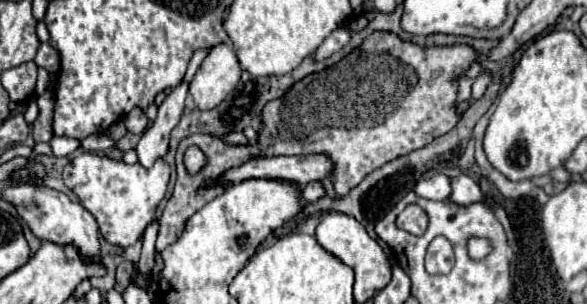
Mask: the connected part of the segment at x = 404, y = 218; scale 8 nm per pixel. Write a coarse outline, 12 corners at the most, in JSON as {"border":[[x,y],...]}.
{"border":[[411,204],[397,224],[411,234],[427,228],[427,214]]}

